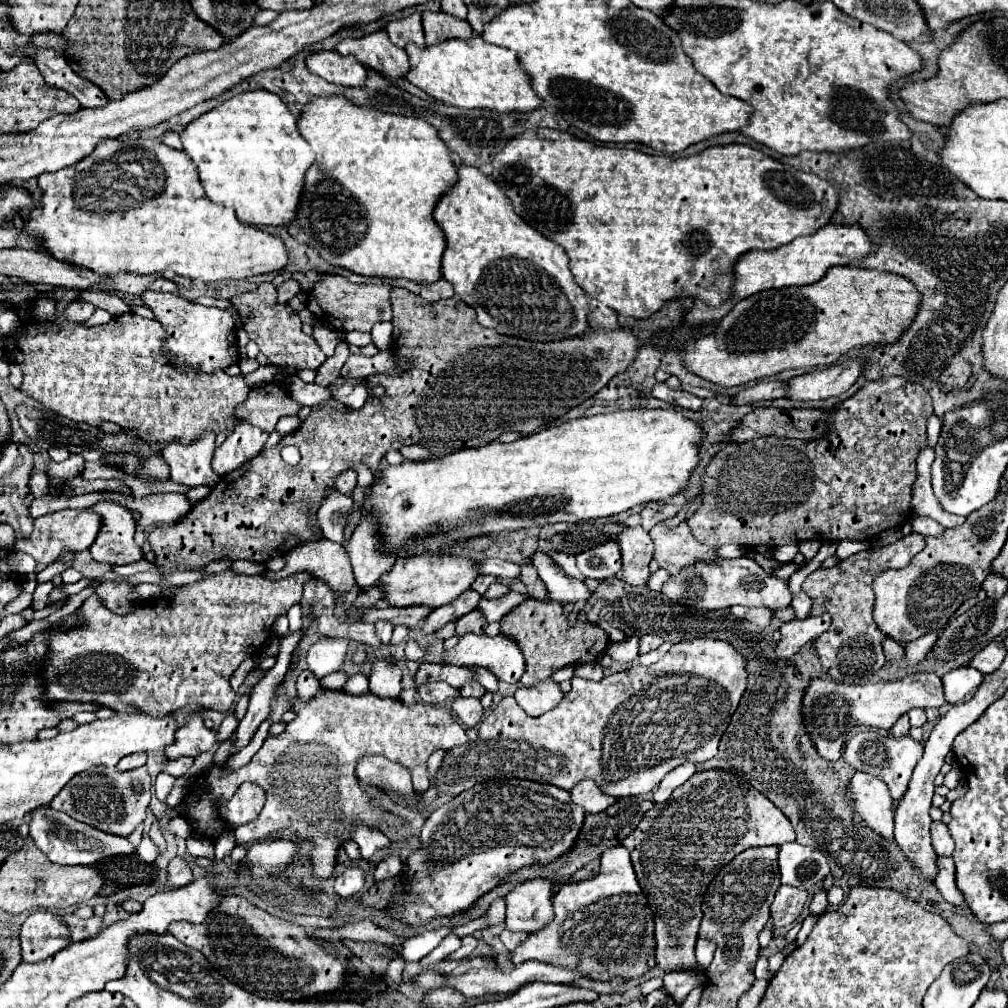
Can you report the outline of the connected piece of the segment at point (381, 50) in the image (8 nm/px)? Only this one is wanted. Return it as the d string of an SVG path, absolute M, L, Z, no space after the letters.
M384 29L372 31L360 39L342 39L336 45L342 55L354 55L362 65L384 73L386 79L404 77L410 69L408 55L402 47L396 47Z

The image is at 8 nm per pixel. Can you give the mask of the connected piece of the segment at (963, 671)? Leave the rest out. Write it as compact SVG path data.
M960 667L954 669L946 675L942 675L942 685L944 685L944 697L948 703L958 703L962 701L968 693L974 693L976 687L982 683L982 673L972 667Z

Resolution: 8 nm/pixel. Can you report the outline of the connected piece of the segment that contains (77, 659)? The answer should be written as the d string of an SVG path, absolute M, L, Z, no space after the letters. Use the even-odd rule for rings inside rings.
M226 569L222 573L216 575L206 575L202 581L190 583L190 585L182 585L176 589L176 593L172 597L158 597L154 601L144 601L136 611L126 613L126 615L118 615L114 611L110 611L100 597L94 593L90 595L82 607L76 609L76 619L78 623L72 629L64 629L64 631L50 631L50 639L48 639L48 655L42 661L42 681L44 685L44 695L48 703L54 701L80 701L80 703L98 703L98 705L106 705L112 711L124 711L130 713L134 709L152 713L152 715L164 715L164 713L172 713L176 709L182 707L204 707L204 709L216 709L216 711L230 711L230 705L236 697L232 685L230 685L230 677L232 673L238 669L238 665L248 657L248 655L260 655L266 641L272 635L272 623L276 621L276 617L284 615L292 605L300 603L302 599L302 591L304 591L304 583L316 579L310 571L300 571L282 579L268 579L264 575L244 575L244 573L236 573L232 569Z

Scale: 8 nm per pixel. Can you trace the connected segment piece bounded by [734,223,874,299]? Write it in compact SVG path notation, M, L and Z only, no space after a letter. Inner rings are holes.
M828 223L822 229L816 229L812 235L798 237L790 245L782 245L774 251L756 251L744 253L734 263L734 297L746 299L766 289L780 289L792 285L810 285L824 277L824 273L834 265L858 263L868 255L874 245L868 241L866 233L858 225L834 225Z

